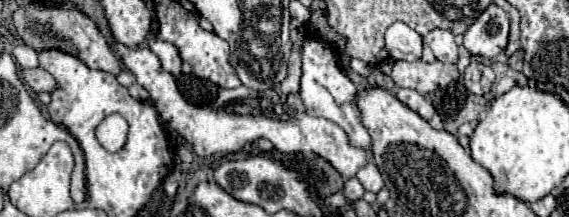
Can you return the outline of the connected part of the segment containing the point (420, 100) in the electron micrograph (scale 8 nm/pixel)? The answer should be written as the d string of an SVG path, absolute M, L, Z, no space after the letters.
M400 88L400 90L396 90L396 98L398 98L404 106L408 106L410 110L418 112L424 120L430 120L430 118L436 114L432 102L430 102L428 98L424 98L424 96L420 96L420 94L414 92L414 90L402 90L402 88Z

